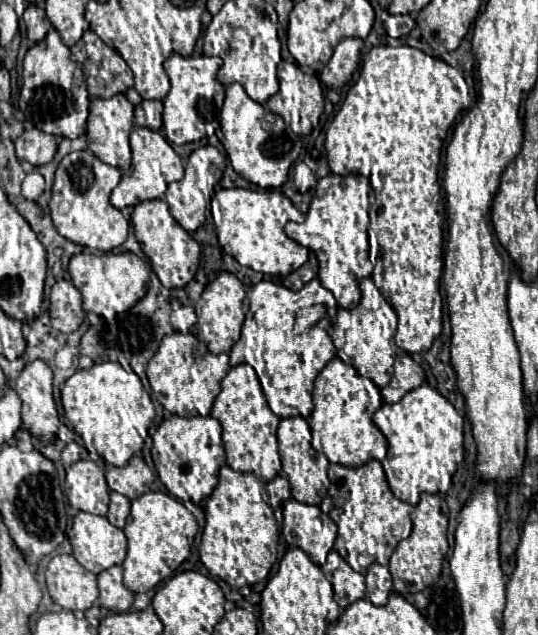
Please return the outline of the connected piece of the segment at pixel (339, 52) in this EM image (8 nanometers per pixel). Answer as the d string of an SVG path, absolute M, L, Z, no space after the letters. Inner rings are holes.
M346 38L334 48L334 54L332 54L328 66L320 74L320 80L326 86L326 90L338 90L346 82L350 82L352 72L358 66L360 48L362 48L362 42L354 40L354 38Z

